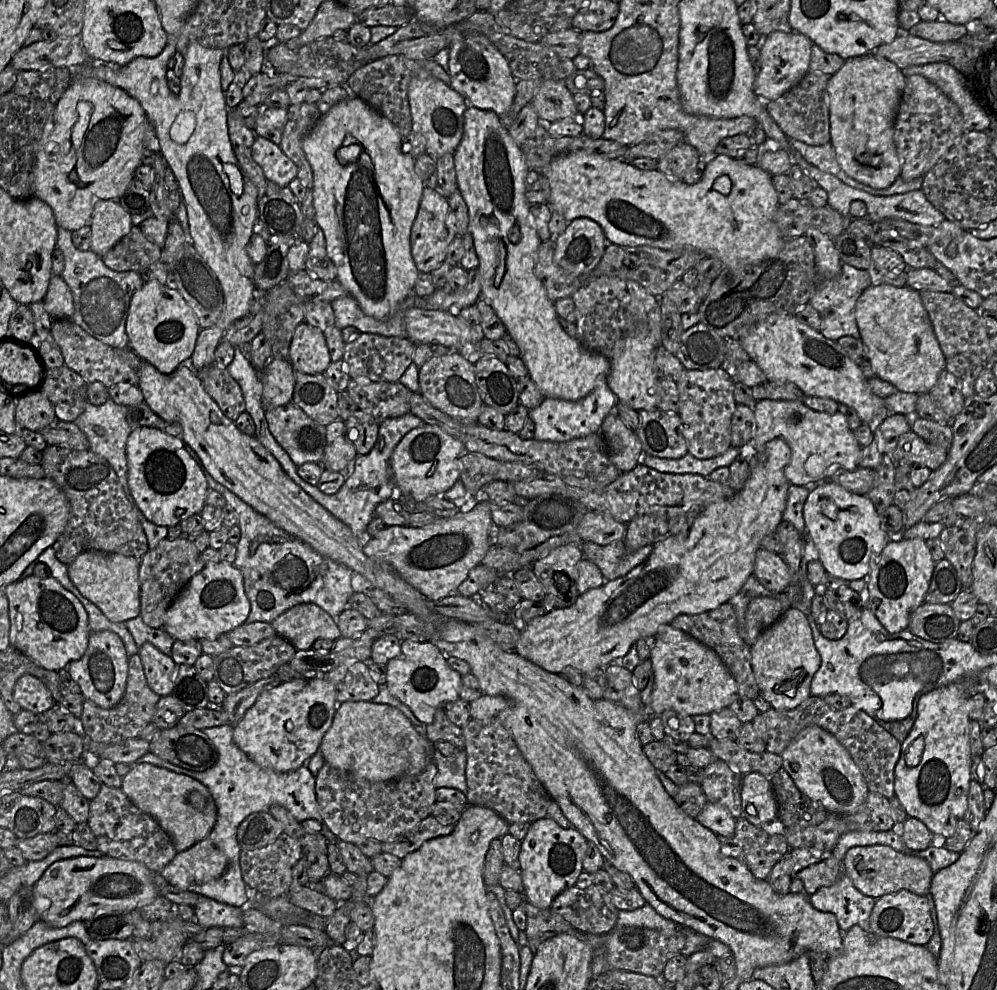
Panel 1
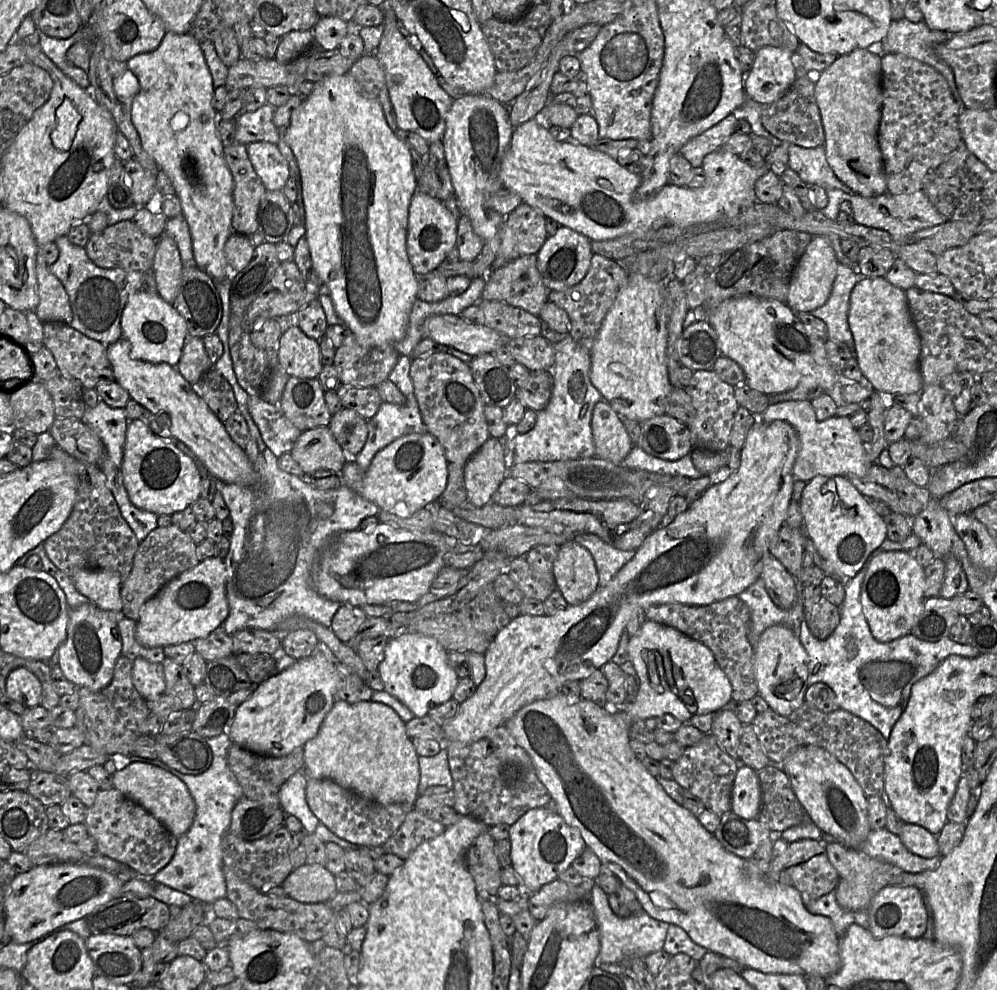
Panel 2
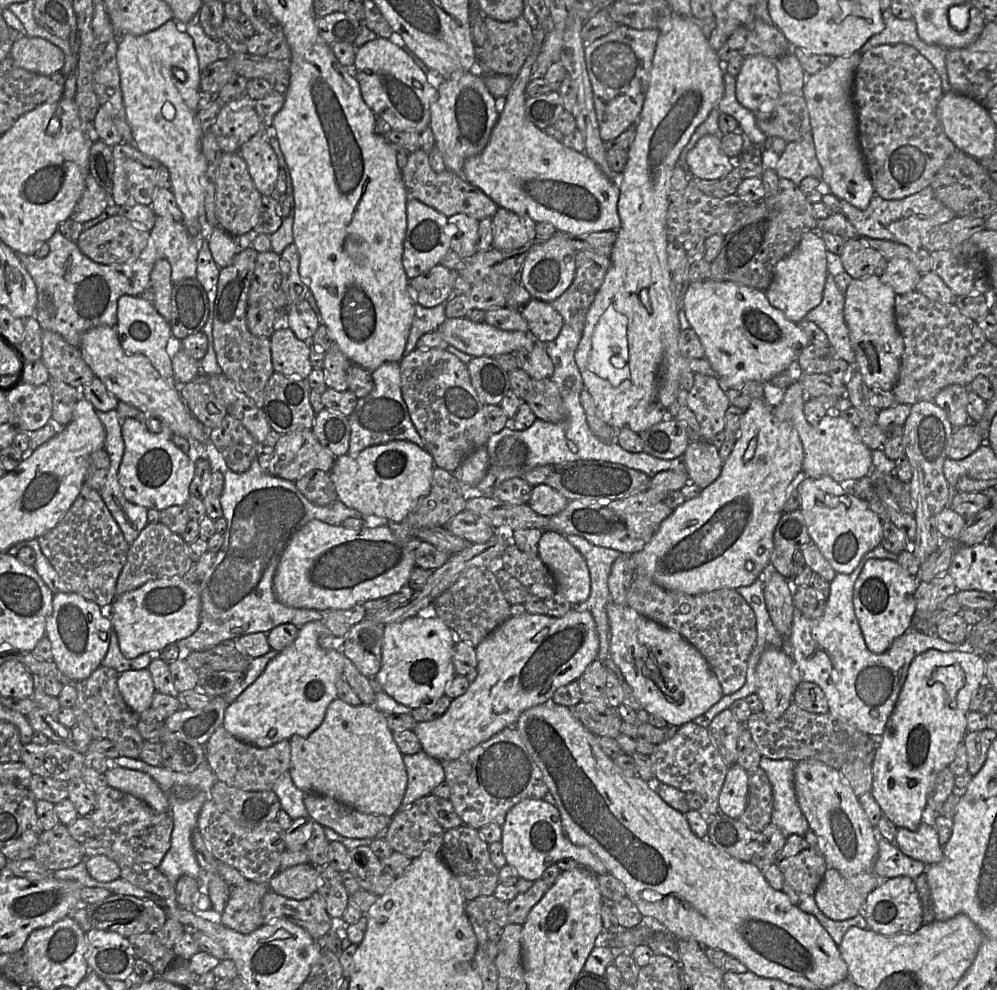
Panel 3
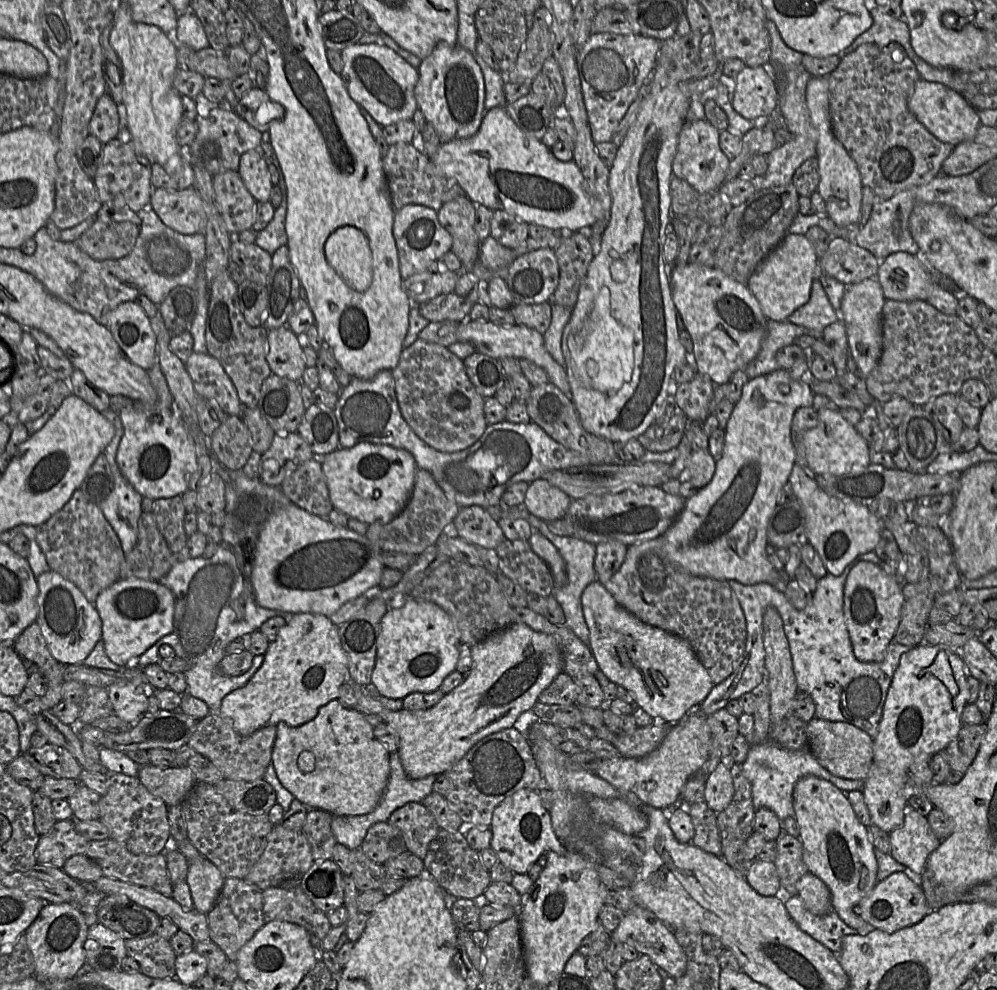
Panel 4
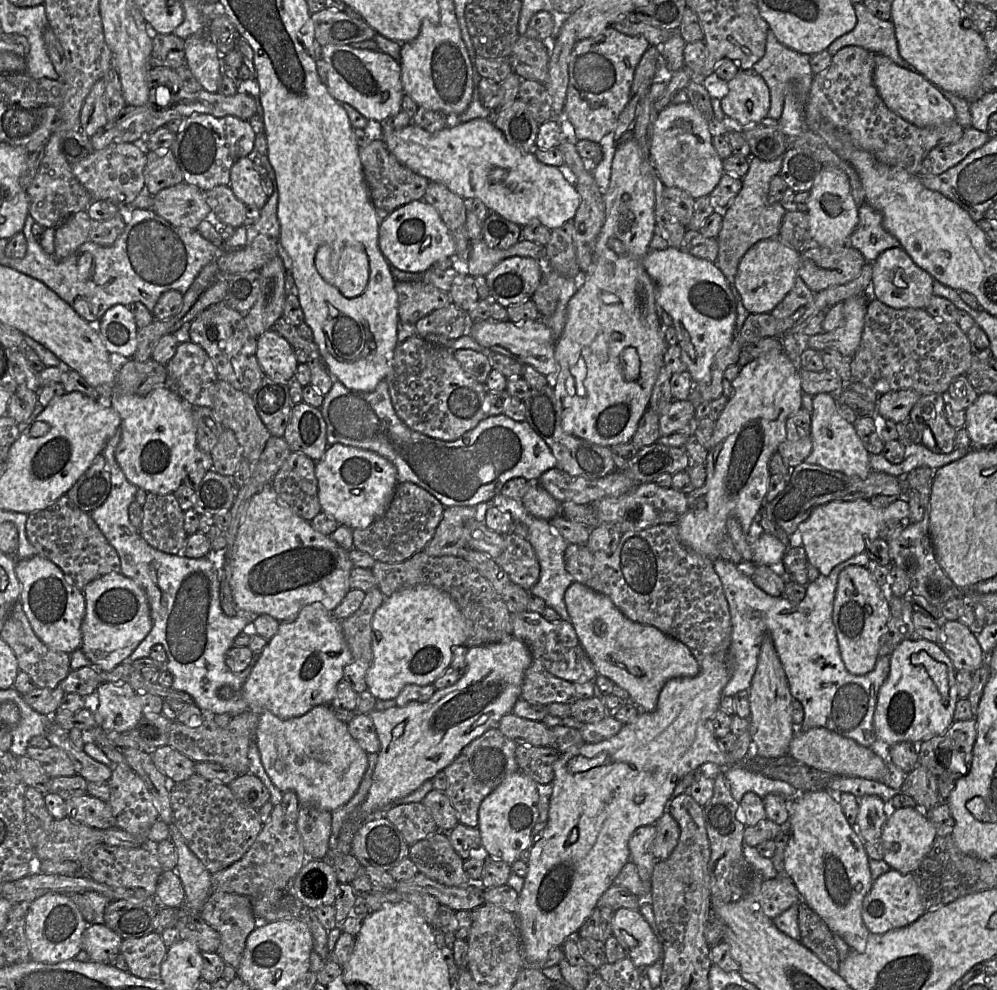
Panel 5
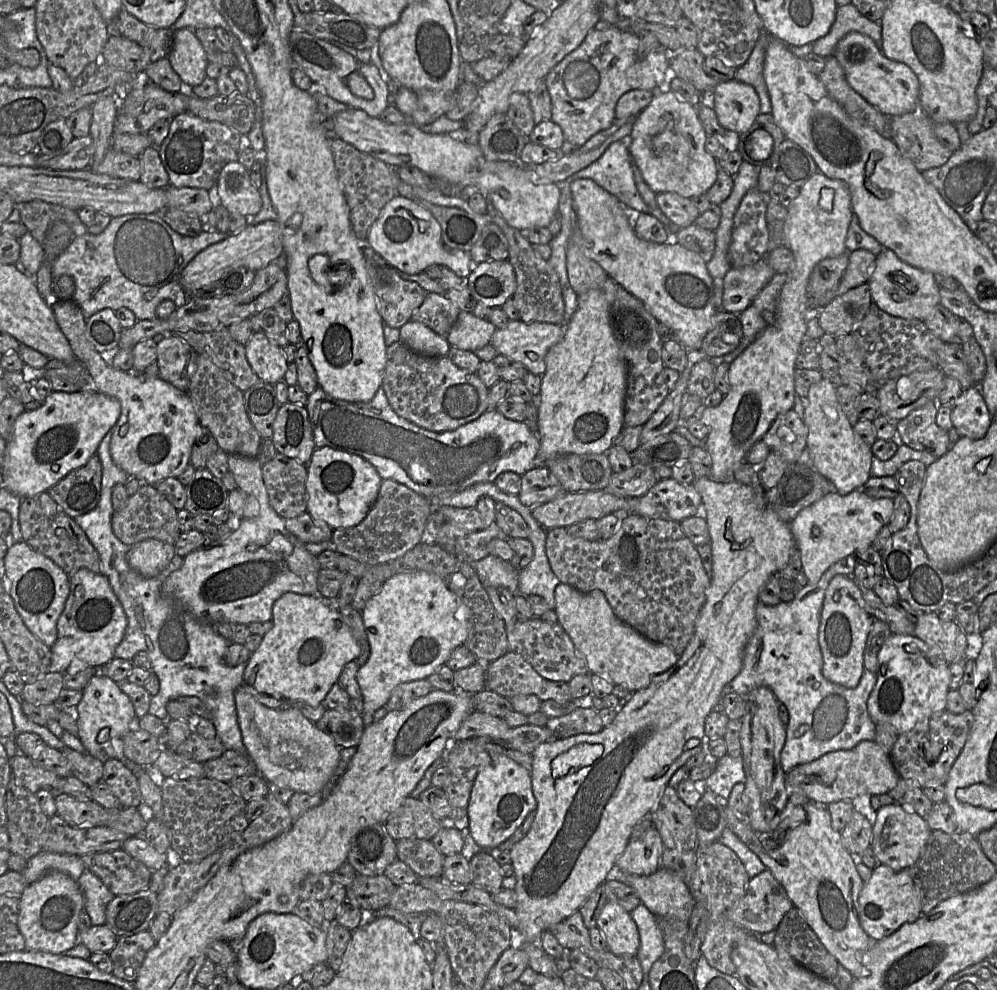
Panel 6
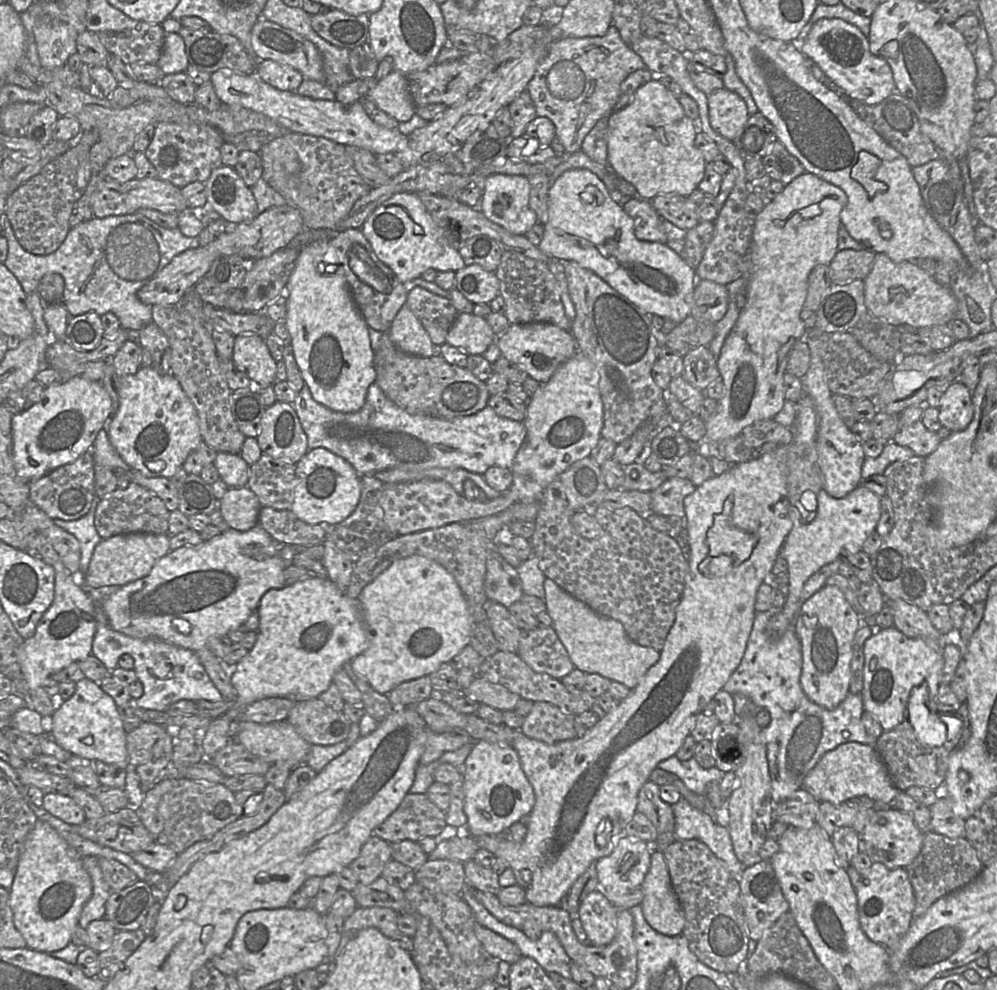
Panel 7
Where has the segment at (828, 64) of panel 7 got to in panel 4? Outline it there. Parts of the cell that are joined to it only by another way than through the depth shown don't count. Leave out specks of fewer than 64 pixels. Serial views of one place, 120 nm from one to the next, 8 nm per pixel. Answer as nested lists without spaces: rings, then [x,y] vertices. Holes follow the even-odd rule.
[[[920,78],[914,85],[908,99],[910,112],[926,129],[942,142],[954,146],[971,140],[981,125],[978,110],[973,108],[959,93],[940,83],[933,83]]]

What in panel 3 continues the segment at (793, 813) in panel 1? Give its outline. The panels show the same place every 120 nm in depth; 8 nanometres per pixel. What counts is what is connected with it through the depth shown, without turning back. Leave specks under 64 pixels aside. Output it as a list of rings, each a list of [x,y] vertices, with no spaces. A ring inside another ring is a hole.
[[[759,767],[748,769],[747,775],[747,803],[738,819],[748,829],[761,832],[771,822],[772,787],[765,771]]]

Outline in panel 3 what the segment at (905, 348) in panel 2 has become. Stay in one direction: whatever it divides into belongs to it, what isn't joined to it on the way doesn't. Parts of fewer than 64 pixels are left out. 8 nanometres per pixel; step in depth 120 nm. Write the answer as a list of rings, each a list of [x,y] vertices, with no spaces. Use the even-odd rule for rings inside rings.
[[[879,276],[853,279],[845,292],[844,319],[862,378],[869,388],[892,390],[897,383],[904,342],[895,322],[896,293]]]

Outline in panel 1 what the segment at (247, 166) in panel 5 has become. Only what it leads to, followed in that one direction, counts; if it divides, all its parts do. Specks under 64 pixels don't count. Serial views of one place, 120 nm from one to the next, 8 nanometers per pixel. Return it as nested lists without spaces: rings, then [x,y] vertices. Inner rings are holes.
[[[256,137],[251,149],[252,158],[261,167],[267,181],[288,186],[297,178],[298,168],[280,147],[263,137]]]

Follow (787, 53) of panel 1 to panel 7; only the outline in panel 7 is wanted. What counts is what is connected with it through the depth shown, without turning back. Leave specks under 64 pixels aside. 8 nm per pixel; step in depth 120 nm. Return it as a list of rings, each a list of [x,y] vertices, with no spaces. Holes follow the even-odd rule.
[[[724,87],[707,96],[711,127],[722,137],[734,142],[741,135],[749,117],[745,101]]]

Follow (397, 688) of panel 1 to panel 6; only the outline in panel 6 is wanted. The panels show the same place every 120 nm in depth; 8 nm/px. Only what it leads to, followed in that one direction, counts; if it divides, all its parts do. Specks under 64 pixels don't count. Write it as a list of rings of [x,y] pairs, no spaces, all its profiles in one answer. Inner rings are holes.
[[[426,571],[401,573],[390,577],[380,592],[361,611],[370,655],[356,675],[364,702],[361,717],[365,726],[373,722],[375,711],[386,706],[394,688],[402,683],[427,679],[450,658],[453,650],[464,645],[468,636],[468,610],[461,598],[437,575]]]

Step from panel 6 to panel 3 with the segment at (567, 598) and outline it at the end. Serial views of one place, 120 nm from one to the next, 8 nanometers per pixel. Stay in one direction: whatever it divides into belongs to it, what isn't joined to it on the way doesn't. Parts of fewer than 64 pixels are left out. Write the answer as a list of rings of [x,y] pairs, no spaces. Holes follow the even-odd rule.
[[[607,605],[610,626],[609,657],[633,689],[641,708],[664,718],[671,726],[681,726],[706,712],[724,695],[716,674],[700,651],[678,632],[644,617],[628,605]]]

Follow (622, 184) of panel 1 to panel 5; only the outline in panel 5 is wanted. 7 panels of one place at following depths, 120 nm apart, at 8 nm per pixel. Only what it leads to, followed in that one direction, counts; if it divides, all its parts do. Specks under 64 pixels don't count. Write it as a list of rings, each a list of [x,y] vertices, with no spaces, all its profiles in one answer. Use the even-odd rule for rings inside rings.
[[[689,102],[670,103],[656,116],[648,142],[647,158],[665,187],[677,187],[694,199],[710,195],[724,174],[723,159],[712,144],[713,131]],[[478,118],[455,126],[429,133],[415,124],[393,131],[381,127],[381,138],[390,153],[404,166],[446,186],[463,199],[480,199],[489,209],[506,220],[521,227],[540,223],[552,230],[572,221],[580,205],[580,195],[576,187],[569,183],[558,167],[541,163],[533,151],[524,152],[510,145],[503,133],[495,127],[492,118]]]

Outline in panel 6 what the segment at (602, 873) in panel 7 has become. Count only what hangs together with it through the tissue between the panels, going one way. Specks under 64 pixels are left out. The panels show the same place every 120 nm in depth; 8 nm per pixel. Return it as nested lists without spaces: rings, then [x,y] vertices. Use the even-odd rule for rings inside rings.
[[[653,826],[639,839],[630,839],[614,868],[624,873],[649,876],[661,867],[662,838]]]

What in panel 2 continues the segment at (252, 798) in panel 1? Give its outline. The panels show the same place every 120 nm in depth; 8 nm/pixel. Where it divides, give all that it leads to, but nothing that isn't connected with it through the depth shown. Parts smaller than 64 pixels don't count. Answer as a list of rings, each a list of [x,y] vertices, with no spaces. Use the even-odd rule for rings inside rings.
[[[227,732],[206,738],[212,750],[213,760],[208,770],[198,775],[188,775],[171,768],[159,759],[130,755],[131,763],[140,762],[162,768],[182,780],[196,805],[194,821],[190,829],[177,840],[171,861],[153,876],[153,883],[167,885],[181,891],[195,901],[211,905],[226,898],[226,882],[223,873],[223,852],[221,840],[231,826],[231,814],[236,803],[244,797],[243,790],[227,764],[228,750],[233,744]],[[303,771],[293,774],[279,790],[280,806],[286,815],[300,820],[307,833],[315,833],[319,819],[313,814],[306,800],[308,778]]]

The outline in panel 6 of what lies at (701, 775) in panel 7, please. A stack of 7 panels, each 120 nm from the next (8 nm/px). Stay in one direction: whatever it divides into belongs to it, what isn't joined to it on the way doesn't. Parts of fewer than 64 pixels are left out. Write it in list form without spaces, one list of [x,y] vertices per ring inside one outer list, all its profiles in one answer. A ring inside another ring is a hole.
[[[726,754],[715,763],[715,770],[705,780],[705,786],[719,797],[728,800],[733,787],[738,783],[744,784],[745,780],[743,758]]]

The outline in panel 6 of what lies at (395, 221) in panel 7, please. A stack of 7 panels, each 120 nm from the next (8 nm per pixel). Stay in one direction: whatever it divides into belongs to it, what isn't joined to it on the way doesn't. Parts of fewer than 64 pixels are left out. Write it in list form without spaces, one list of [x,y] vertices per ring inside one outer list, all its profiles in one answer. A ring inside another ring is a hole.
[[[397,196],[385,205],[366,240],[389,265],[409,275],[424,273],[432,265],[447,267],[465,279],[471,273],[469,253],[445,247],[440,224],[432,213],[420,203],[403,196]]]

